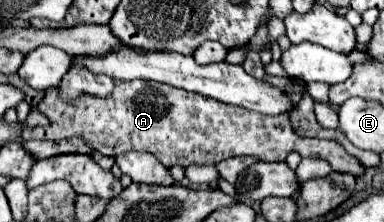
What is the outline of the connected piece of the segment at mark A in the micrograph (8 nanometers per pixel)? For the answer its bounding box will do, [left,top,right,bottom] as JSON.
[23,80,363,176]

